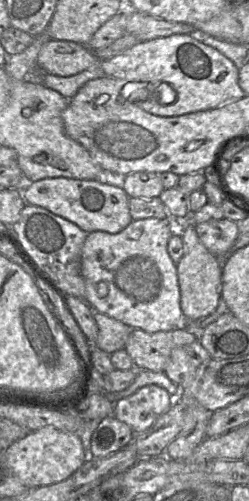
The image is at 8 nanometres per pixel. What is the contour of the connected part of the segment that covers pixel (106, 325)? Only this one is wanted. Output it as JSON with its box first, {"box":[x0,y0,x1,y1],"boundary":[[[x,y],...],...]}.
{"box":[93,311,136,354],"boundary":[[[94,311],[93,317],[98,326],[94,347],[109,354],[124,349],[130,332],[136,329],[98,311]]]}

